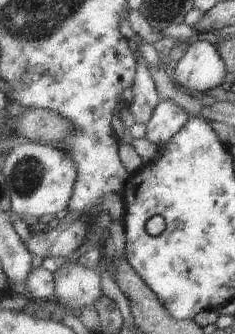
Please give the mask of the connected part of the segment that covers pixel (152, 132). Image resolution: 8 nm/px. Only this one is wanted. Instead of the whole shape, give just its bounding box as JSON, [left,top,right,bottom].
[145,100,190,148]

